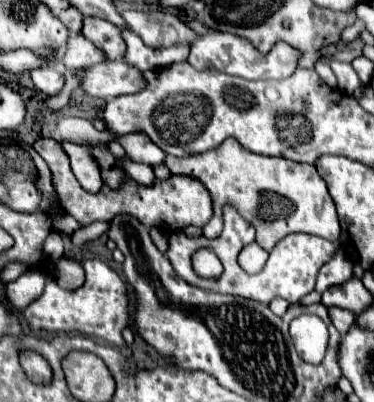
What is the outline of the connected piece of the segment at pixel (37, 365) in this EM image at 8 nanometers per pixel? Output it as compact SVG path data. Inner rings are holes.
M22 351L20 361L22 361L22 367L32 383L48 385L48 381L52 381L52 369L42 355L38 355L34 351Z

